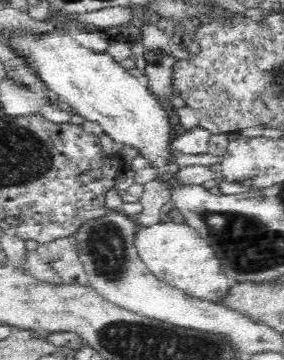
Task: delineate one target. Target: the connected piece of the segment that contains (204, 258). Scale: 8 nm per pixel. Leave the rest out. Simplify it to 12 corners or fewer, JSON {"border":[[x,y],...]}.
{"border":[[170,220],[135,246],[158,279],[214,302],[234,281],[212,244]]}

